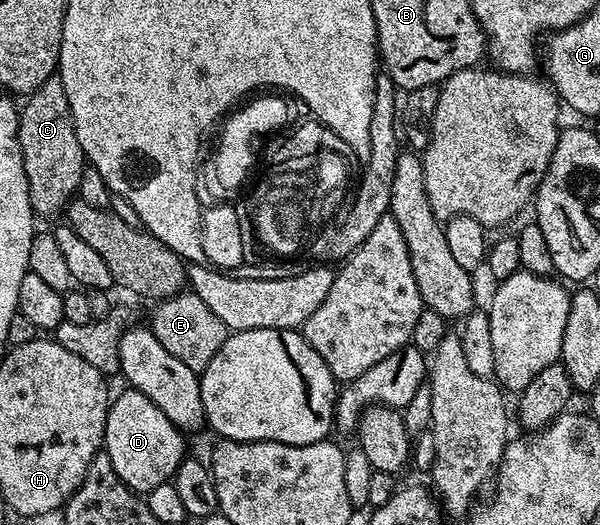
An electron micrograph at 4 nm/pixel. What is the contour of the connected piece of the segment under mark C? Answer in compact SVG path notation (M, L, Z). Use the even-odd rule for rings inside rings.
M59 75L48 78L25 99L20 111L19 148L22 150L33 211L40 215L65 209L79 191L86 161L84 151L78 145L69 99Z

